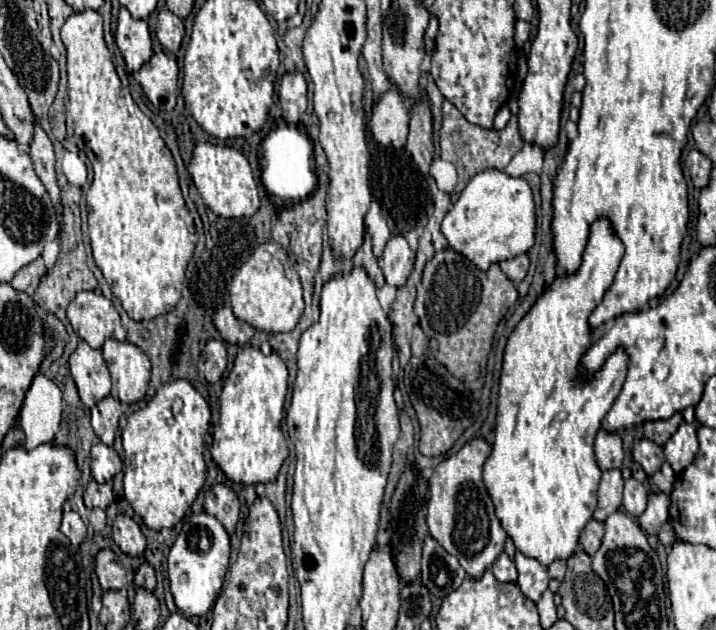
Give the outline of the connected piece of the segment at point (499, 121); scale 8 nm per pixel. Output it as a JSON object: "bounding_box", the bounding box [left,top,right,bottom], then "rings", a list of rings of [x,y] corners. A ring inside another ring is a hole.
{"bounding_box":[493,104,512,130],"rings":[[[503,104],[495,116],[493,128],[495,128],[496,130],[503,129],[507,125],[511,116],[512,116],[512,113],[508,105]]]}

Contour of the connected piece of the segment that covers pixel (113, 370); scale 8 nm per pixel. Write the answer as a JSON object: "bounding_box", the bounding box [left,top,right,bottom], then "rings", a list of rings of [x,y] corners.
{"bounding_box":[102,339,150,405],"rings":[[[108,339],[102,347],[112,381],[111,395],[126,405],[142,399],[150,383],[150,359],[132,343]]]}

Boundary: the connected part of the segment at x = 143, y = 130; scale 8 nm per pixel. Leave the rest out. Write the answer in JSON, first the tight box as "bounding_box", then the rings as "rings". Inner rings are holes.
{"bounding_box":[62,11,198,321],"rings":[[[98,11],[74,13],[62,27],[62,41],[68,51],[68,107],[66,127],[72,131],[76,145],[86,153],[94,181],[86,193],[88,203],[88,235],[96,267],[108,281],[114,297],[134,321],[154,319],[174,311],[180,301],[186,265],[194,255],[198,235],[194,219],[184,203],[176,165],[170,149],[162,141],[156,125],[132,101],[128,87],[123,87],[104,43],[102,17]]]}

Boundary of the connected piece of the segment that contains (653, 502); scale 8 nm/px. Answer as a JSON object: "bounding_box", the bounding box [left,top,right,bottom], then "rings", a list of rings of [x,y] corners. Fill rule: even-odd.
{"bounding_box":[638,493,670,537],"rings":[[[652,493],[648,495],[648,507],[646,511],[638,517],[638,525],[652,537],[660,533],[660,527],[668,521],[668,507],[670,507],[670,497],[664,493]]]}

